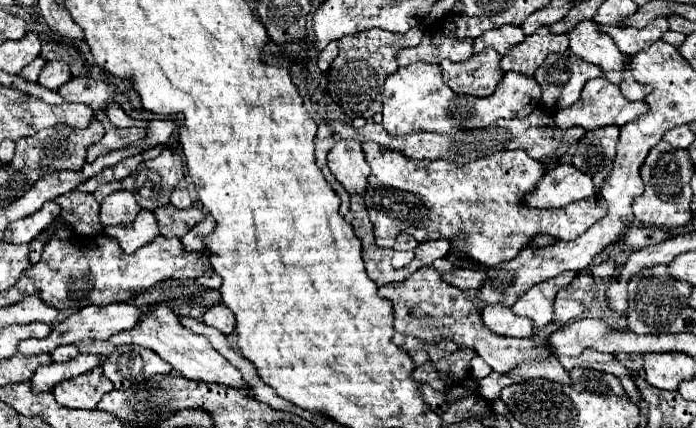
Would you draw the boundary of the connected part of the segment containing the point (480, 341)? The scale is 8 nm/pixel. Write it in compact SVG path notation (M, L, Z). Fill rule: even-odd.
M423 265L411 277L399 283L379 287L379 295L387 297L393 303L395 315L395 331L413 335L427 345L435 345L439 341L453 341L457 345L475 349L477 355L497 373L507 373L517 365L521 359L545 359L549 353L545 351L545 341L539 337L529 339L515 339L515 337L501 337L483 327L479 309L473 305L467 295L449 285L433 265Z

